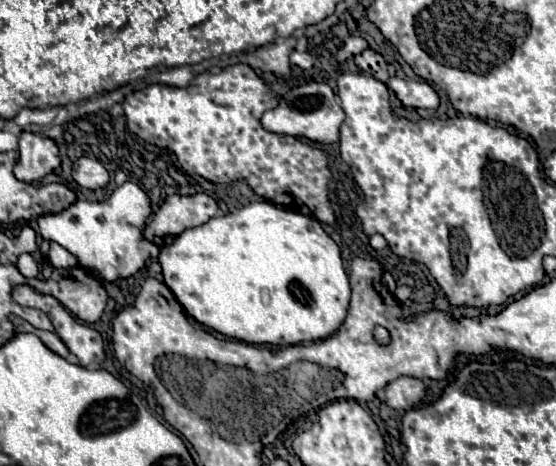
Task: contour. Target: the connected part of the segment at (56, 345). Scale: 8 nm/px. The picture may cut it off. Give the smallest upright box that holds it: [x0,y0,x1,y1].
[22,321,78,363]

